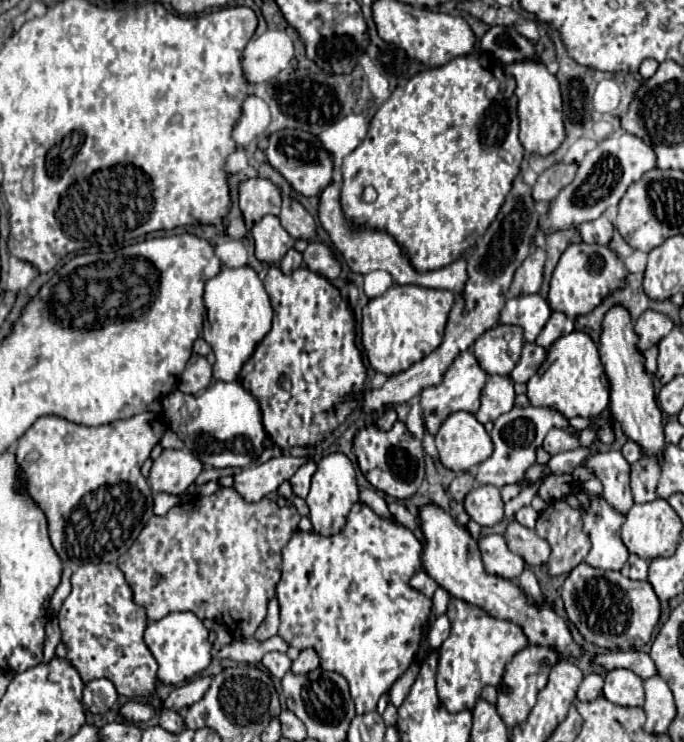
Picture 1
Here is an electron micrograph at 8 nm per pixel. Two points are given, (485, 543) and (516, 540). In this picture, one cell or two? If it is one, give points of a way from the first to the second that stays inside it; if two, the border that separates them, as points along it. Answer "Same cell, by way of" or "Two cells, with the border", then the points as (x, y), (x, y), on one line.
Two cells, with the border (503, 535), (505, 541), (507, 542), (507, 547), (513, 553), (520, 555), (525, 560), (527, 567)

